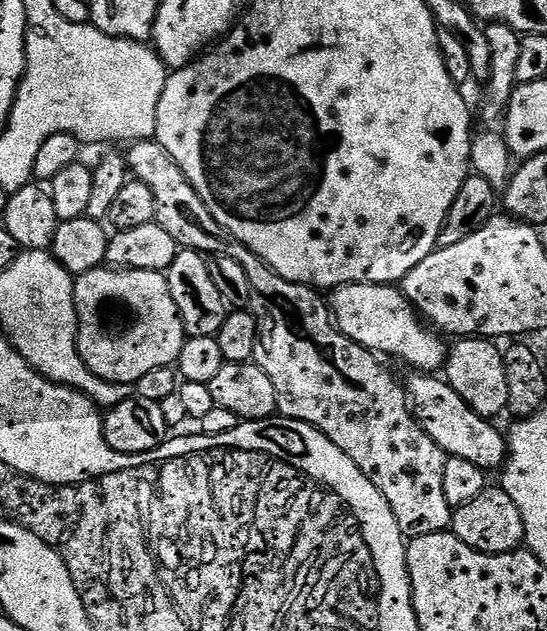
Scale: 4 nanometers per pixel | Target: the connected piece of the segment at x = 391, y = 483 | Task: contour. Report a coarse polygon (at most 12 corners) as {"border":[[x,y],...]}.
{"border":[[243,244],[278,412],[319,428],[408,538],[445,532],[447,454],[313,287]]}

